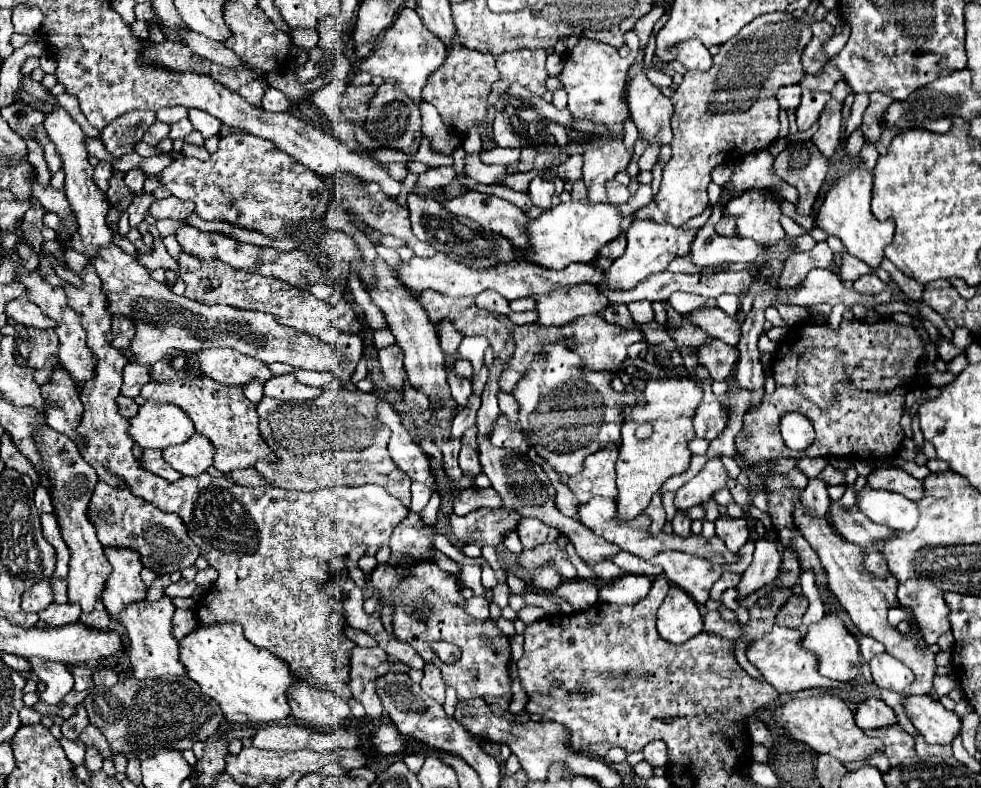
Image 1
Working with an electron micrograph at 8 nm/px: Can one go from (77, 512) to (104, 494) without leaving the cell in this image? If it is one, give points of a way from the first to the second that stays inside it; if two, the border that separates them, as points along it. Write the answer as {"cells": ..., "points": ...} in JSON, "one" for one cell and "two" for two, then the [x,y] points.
{"cells":"two","points":[[98,481],[88,505],[88,515],[91,524],[95,527],[97,538],[104,548]]}

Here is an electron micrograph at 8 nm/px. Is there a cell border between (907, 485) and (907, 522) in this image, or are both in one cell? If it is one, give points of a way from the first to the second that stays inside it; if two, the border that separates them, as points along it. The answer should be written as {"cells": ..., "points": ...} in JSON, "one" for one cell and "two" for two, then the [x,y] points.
{"cells":"two","points":[[867,485],[871,488],[889,489],[889,492],[896,492],[897,494],[915,499]]}

